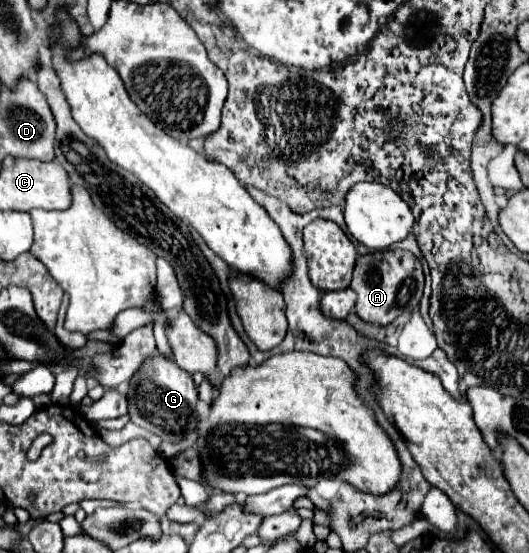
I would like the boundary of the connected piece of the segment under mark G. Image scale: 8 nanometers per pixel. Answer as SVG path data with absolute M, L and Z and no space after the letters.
M161 355L147 359L145 365L133 375L127 399L129 399L131 421L159 435L167 443L183 441L199 425L197 387L191 375L183 371L173 359L165 359Z

